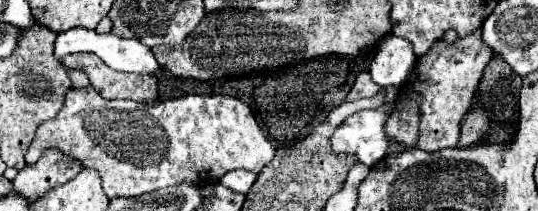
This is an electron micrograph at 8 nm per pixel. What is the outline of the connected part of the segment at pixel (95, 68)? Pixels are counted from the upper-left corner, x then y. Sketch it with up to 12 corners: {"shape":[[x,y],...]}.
{"shape":[[96,54],[60,62],[82,70],[102,98],[152,102],[154,76],[116,72]]}

